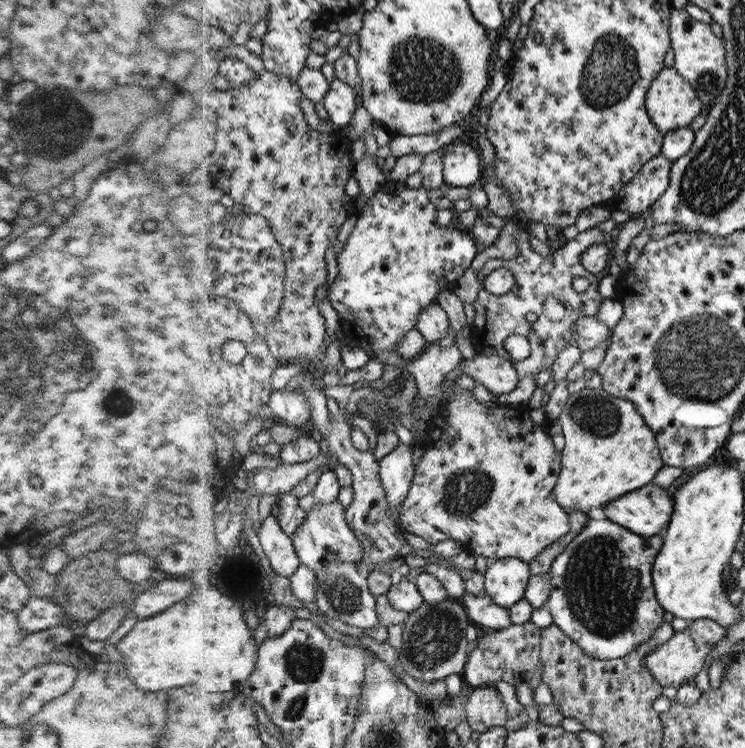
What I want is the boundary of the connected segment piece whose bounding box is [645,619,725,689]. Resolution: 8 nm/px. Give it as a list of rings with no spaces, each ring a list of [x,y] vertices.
[[[709,619],[692,621],[685,630],[676,632],[666,644],[658,646],[654,652],[648,655],[645,658],[646,667],[659,684],[678,689],[682,682],[696,677],[706,662],[708,650],[712,650],[724,637],[725,629],[718,625],[718,622]]]

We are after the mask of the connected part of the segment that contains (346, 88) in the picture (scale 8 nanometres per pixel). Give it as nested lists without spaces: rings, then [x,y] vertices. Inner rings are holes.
[[[336,76],[324,103],[329,112],[331,127],[341,131],[352,122],[358,110],[358,92],[353,86]]]

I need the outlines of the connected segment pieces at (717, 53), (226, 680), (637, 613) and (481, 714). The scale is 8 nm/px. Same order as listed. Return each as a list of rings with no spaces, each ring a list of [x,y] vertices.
[[[674,9],[670,19],[670,36],[673,39],[674,65],[682,77],[690,80],[698,92],[702,92],[702,102],[705,107],[714,104],[716,98],[725,90],[728,78],[728,62],[725,60],[724,40],[716,37],[710,31],[710,25],[692,18],[684,9]]]
[[[200,579],[190,596],[182,597],[168,610],[138,620],[116,644],[128,677],[140,690],[168,691],[192,684],[198,691],[243,693],[252,679],[261,658],[261,646],[246,622],[244,608],[228,598],[222,580],[208,588],[202,584],[206,579]]]
[[[609,518],[605,520],[590,519],[584,525],[581,533],[574,537],[565,546],[565,549],[554,559],[551,569],[548,572],[551,582],[551,589],[545,607],[552,615],[552,619],[554,619],[553,624],[557,625],[558,628],[561,628],[562,633],[566,634],[566,637],[569,637],[572,641],[577,642],[578,646],[581,646],[581,648],[585,650],[586,654],[598,660],[622,658],[624,655],[634,652],[639,644],[650,640],[654,632],[656,632],[656,630],[660,630],[660,626],[664,624],[663,616],[665,615],[666,610],[662,609],[662,605],[658,605],[655,592],[653,591],[651,575],[653,560],[656,558],[660,548],[663,547],[663,544],[664,536],[660,533],[658,536],[640,536],[637,533],[630,532],[630,529],[624,528],[621,524],[611,521]]]
[[[491,686],[473,688],[471,695],[459,705],[473,732],[486,732],[493,726],[503,726],[509,718],[501,694]]]

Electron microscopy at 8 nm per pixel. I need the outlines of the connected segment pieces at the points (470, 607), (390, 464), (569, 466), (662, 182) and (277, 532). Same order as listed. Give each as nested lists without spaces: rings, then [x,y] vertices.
[[[484,592],[478,596],[463,594],[464,608],[472,624],[477,623],[485,630],[498,631],[512,625],[508,608],[494,604],[494,601]]]
[[[400,442],[390,456],[382,460],[382,480],[393,504],[393,515],[400,525],[403,502],[409,497],[416,476],[414,446]]]
[[[586,387],[580,392],[569,394],[557,422],[562,426],[565,446],[562,450],[562,470],[553,495],[558,504],[567,510],[573,508],[588,514],[590,508],[602,508],[608,502],[612,503],[626,493],[646,486],[664,466],[656,444],[656,433],[644,422],[634,404],[622,397],[612,396],[602,387]]]
[[[659,155],[651,159],[617,196],[618,210],[634,214],[650,210],[669,189],[672,171],[673,162],[666,157]]]
[[[275,511],[264,521],[258,536],[275,572],[293,577],[303,562],[292,535],[285,531]]]

